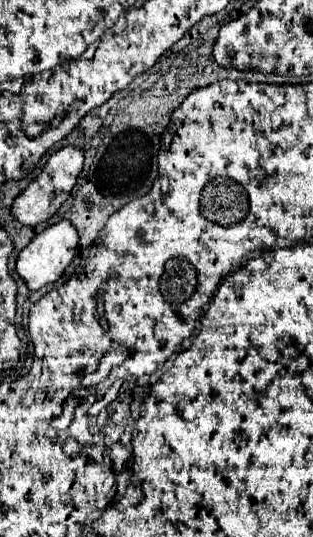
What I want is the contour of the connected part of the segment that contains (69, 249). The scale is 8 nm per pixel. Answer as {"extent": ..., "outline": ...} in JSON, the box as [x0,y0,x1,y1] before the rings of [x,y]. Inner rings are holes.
{"extent":[17,219,79,291],"outline":[[[61,219],[49,225],[45,231],[41,231],[17,257],[17,273],[27,283],[29,291],[37,291],[47,283],[55,283],[77,255],[77,243],[79,243],[77,229],[67,219]]]}

